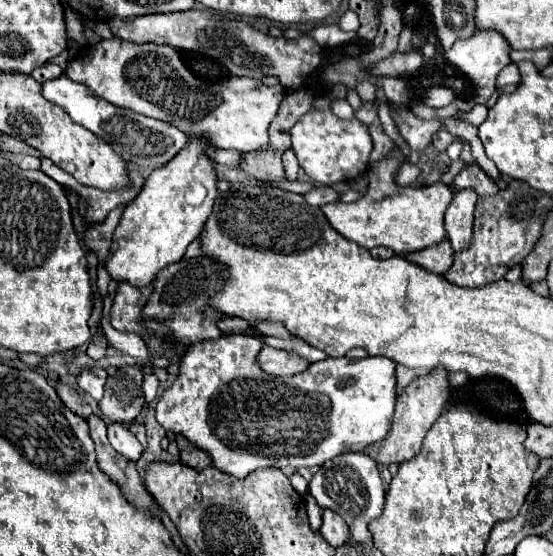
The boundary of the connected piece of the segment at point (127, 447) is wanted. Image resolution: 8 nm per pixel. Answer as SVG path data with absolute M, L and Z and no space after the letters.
M110 424L108 426L108 440L110 440L112 448L118 454L126 456L128 460L136 462L140 458L140 454L142 454L142 446L136 440L136 436L128 428L124 428L122 424Z

